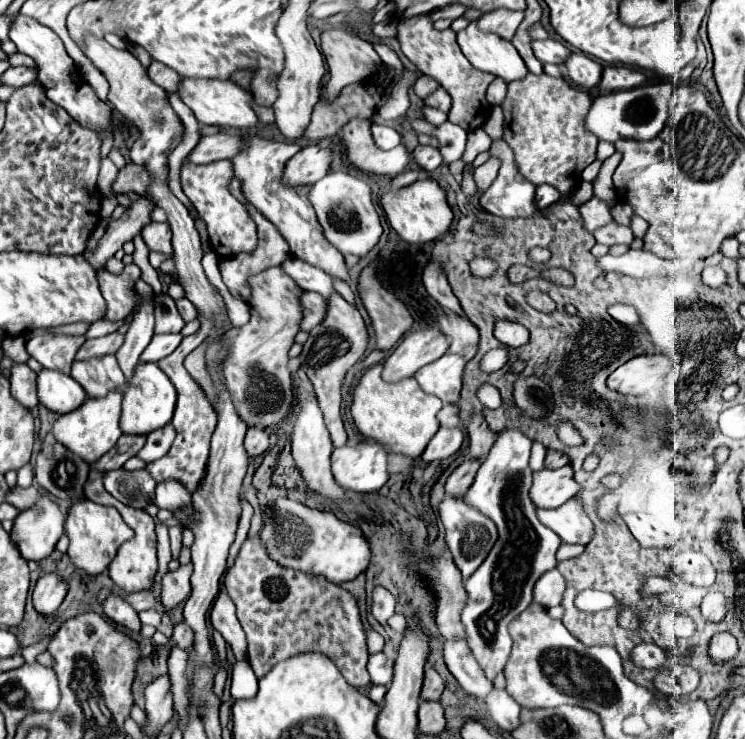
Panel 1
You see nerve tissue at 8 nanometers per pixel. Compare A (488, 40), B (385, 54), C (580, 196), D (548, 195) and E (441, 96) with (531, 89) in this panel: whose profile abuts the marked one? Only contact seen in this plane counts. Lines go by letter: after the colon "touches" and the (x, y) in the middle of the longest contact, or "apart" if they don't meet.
A: touches (518, 79)
B: apart
C: touches (573, 189)
D: touches (553, 186)
E: apart

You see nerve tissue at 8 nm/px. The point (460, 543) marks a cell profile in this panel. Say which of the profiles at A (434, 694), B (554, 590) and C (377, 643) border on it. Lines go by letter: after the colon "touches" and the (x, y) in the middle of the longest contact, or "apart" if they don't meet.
A: apart
B: apart
C: apart

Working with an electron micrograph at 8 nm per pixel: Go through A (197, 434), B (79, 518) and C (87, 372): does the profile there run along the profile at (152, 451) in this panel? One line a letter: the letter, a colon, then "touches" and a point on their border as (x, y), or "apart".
A: touches (170, 446)
B: apart
C: apart

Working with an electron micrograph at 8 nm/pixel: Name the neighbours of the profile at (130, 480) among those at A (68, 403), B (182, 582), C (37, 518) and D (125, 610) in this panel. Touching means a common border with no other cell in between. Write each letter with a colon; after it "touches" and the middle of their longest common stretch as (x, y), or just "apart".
A: apart
B: apart
C: apart
D: apart

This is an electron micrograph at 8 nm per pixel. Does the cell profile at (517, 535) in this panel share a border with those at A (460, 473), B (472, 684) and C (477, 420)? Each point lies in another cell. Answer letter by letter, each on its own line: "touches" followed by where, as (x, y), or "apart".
A: touches (474, 478)
B: touches (478, 662)
C: touches (490, 448)

